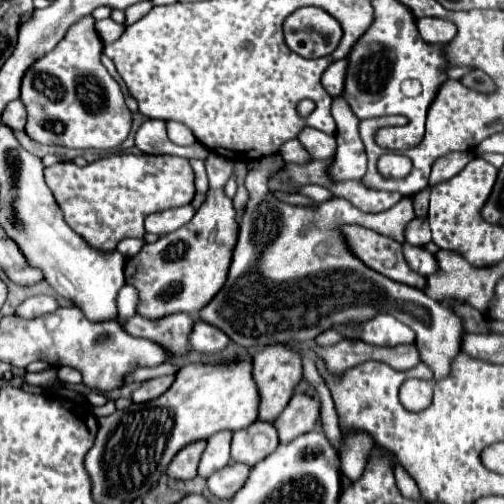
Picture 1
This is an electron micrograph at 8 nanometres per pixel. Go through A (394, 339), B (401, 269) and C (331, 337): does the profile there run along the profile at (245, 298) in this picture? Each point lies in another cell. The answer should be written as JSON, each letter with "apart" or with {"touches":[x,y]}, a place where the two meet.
{"A":{"touches":[396,318]},"B":{"touches":[366,264]},"C":{"touches":[322,332]}}

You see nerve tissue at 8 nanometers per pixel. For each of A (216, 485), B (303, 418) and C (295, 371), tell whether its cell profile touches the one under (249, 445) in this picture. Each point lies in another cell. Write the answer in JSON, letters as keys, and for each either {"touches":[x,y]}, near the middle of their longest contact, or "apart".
{"A":{"touches":[241,463]},"B":{"touches":[276,432]},"C":{"touches":[265,420]}}

